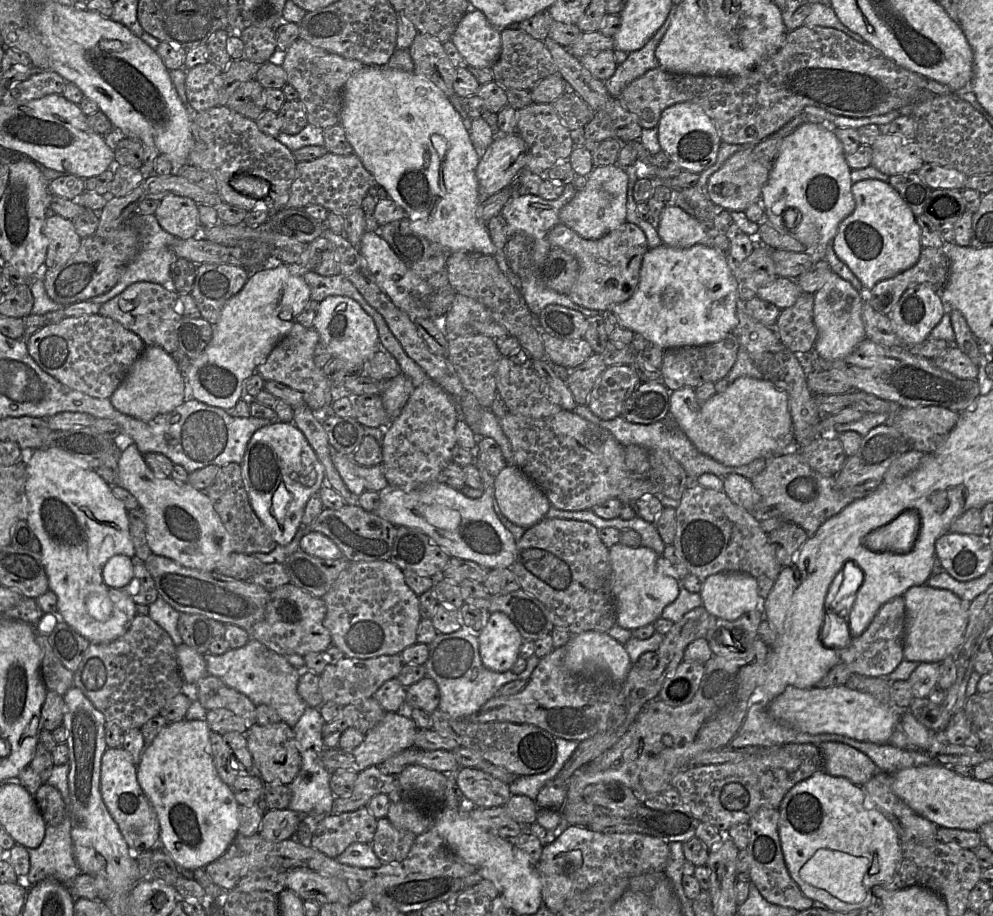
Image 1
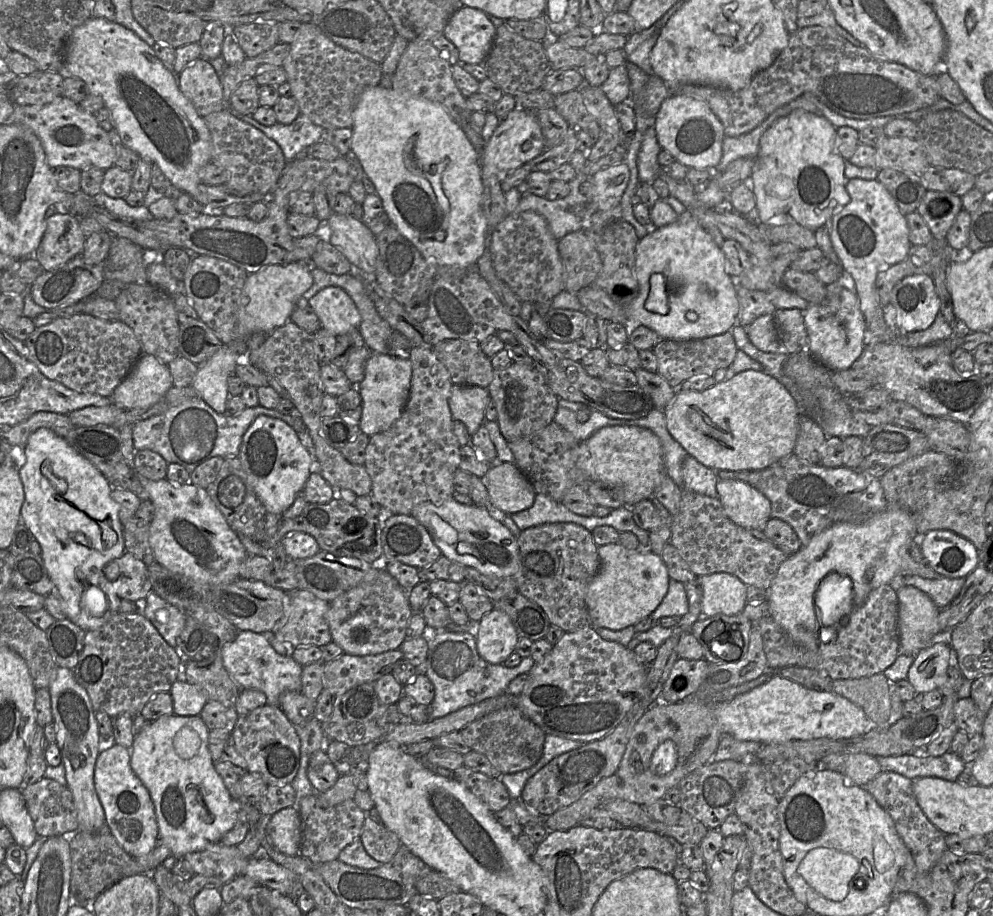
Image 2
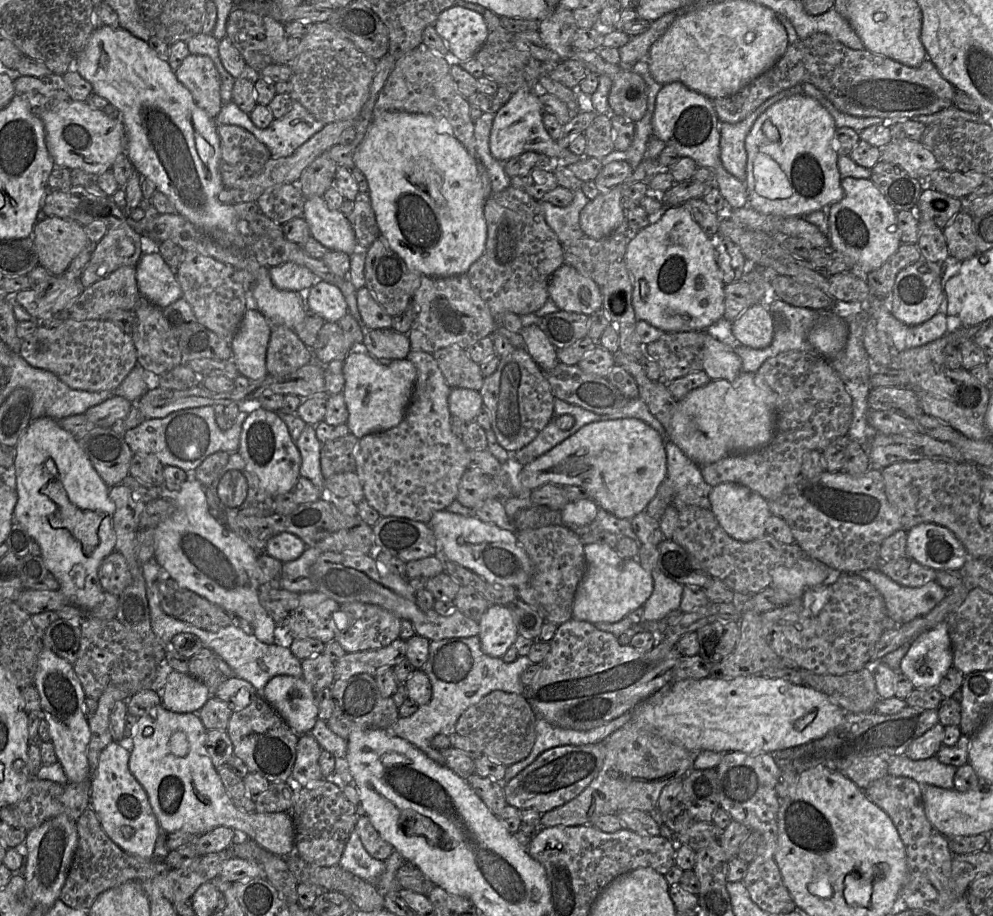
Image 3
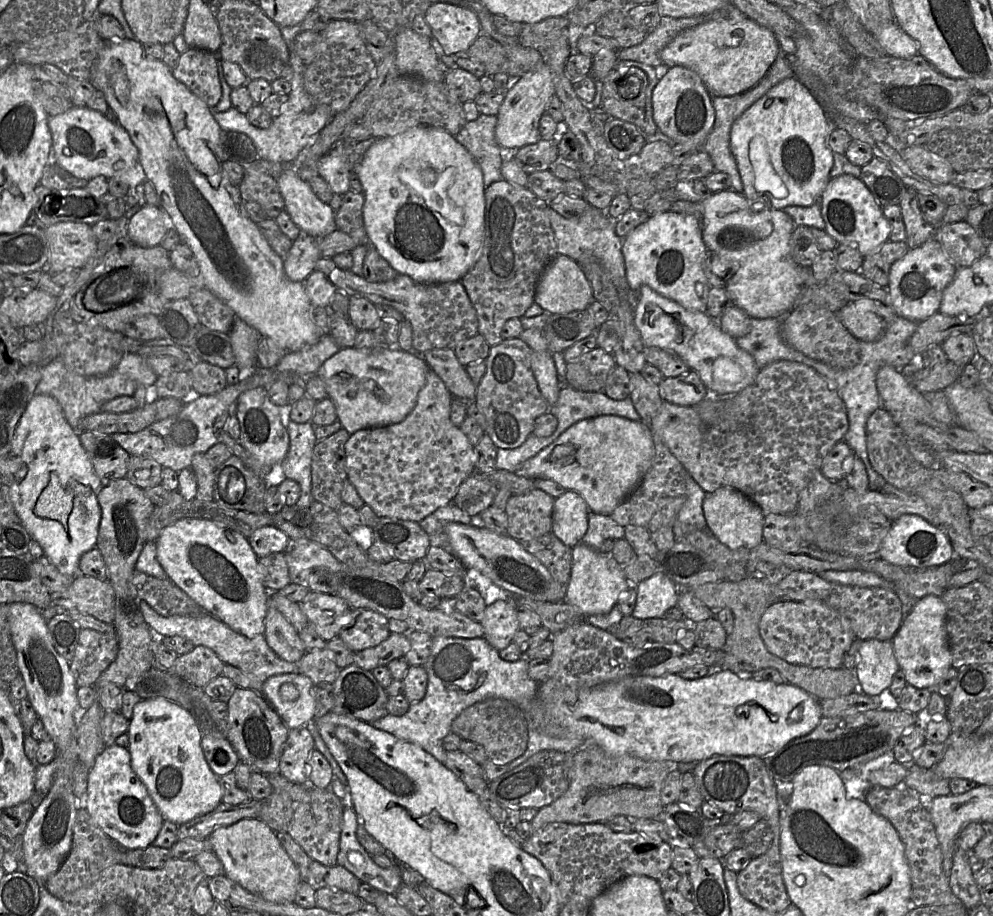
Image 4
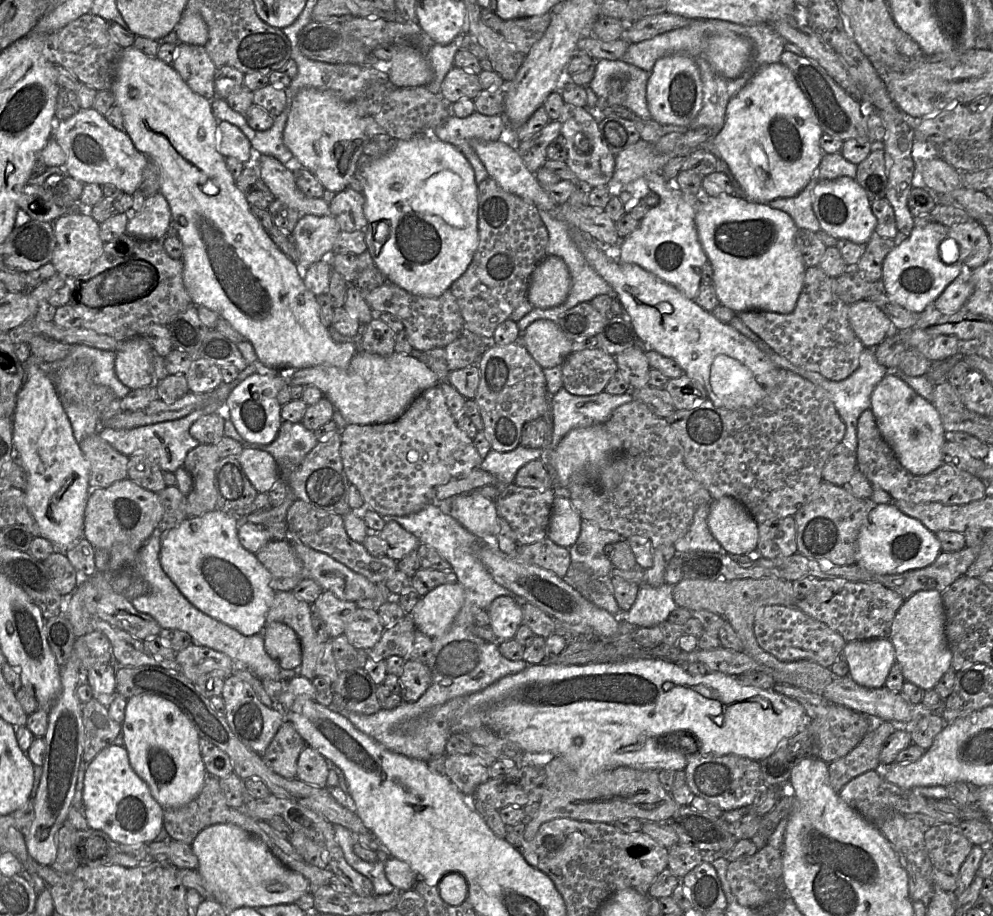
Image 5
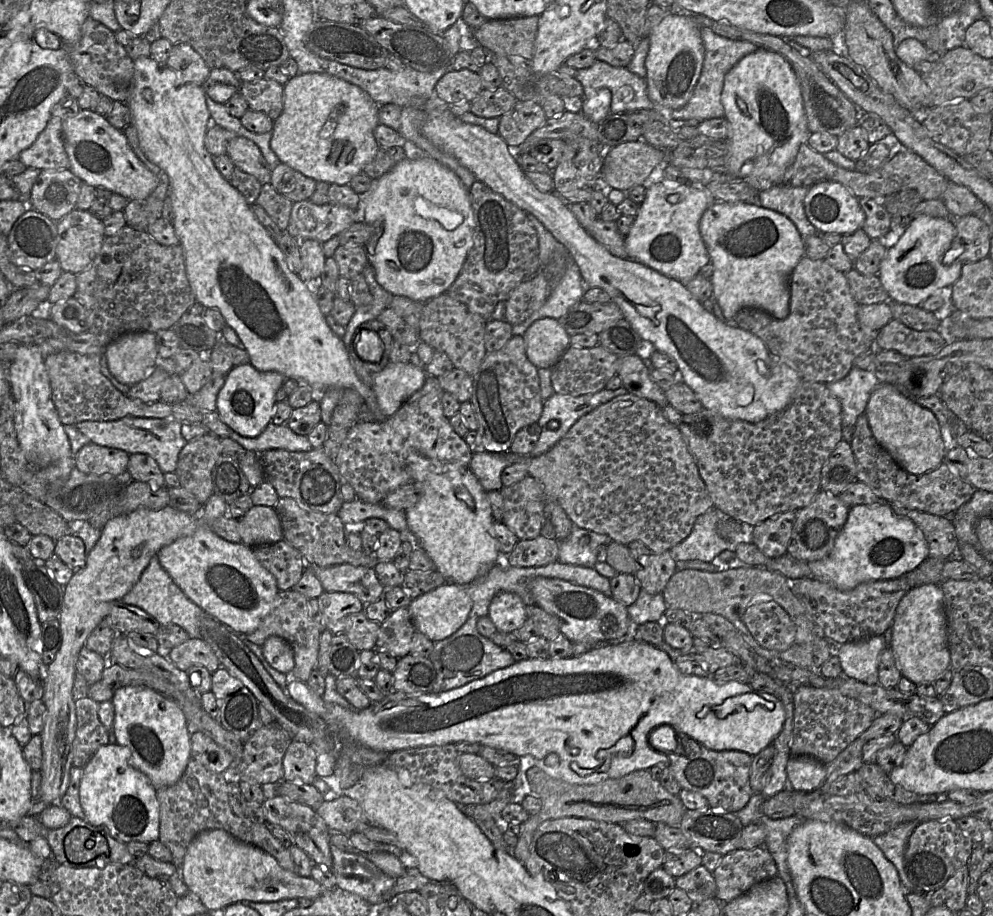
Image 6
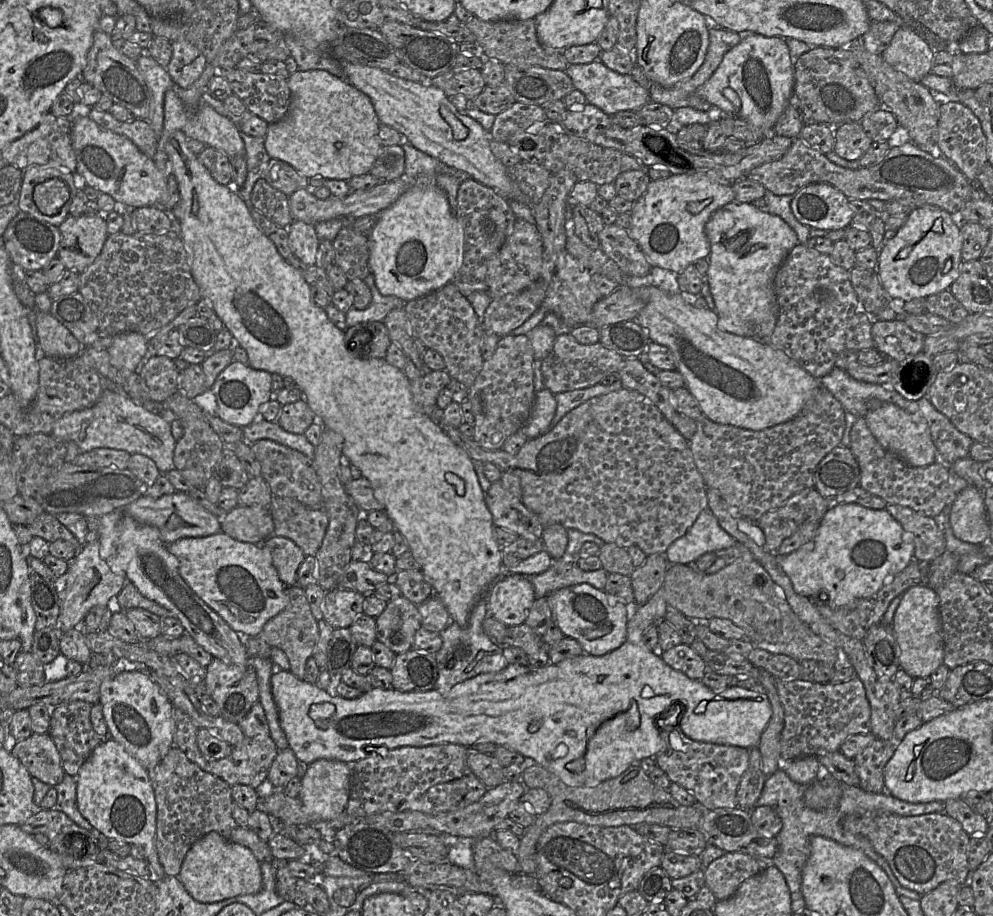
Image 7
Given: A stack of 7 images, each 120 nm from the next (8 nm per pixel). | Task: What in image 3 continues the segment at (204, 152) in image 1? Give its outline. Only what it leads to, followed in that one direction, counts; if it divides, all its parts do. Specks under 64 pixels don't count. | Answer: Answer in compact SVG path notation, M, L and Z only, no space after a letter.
M218 125L221 160L233 166L241 177L260 173L272 158L269 149L252 133L236 125Z

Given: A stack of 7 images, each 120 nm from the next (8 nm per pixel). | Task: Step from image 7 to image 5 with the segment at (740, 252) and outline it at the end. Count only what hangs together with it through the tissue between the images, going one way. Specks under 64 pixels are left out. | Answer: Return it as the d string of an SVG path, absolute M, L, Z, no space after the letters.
M703 192L696 197L697 232L714 270L713 285L720 304L732 309L735 313L747 310L782 314L792 312L803 286L807 266L796 243L798 227L790 215L770 207L768 203L755 203L736 194L708 197Z

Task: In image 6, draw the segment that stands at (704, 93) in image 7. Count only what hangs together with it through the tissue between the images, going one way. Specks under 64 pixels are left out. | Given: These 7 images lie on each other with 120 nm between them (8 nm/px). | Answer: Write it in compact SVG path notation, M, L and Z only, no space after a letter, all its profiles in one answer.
M764 48L738 61L724 78L721 102L724 117L729 122L729 149L725 155L726 167L737 178L747 182L758 192L781 185L786 170L792 165L800 146L808 142L808 129L802 92L791 64L780 54Z

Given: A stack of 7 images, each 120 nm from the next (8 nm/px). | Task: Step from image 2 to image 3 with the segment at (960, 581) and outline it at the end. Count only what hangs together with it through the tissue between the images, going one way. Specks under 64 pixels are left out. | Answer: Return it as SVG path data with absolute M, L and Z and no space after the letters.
M878 569L858 573L882 595L888 614L895 624L908 623L930 612L947 595L948 590L936 581L920 587L902 586Z

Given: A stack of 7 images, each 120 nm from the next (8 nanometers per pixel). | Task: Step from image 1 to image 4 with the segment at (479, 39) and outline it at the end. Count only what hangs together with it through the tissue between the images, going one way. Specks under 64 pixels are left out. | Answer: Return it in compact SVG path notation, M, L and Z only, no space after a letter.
M433 3L424 18L445 55L465 52L483 34L478 16L454 4Z

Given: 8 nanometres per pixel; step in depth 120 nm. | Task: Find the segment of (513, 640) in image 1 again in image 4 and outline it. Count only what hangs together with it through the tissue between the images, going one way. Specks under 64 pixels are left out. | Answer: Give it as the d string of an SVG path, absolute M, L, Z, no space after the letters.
M502 599L486 606L480 623L484 629L483 637L498 651L506 648L520 629L513 603Z

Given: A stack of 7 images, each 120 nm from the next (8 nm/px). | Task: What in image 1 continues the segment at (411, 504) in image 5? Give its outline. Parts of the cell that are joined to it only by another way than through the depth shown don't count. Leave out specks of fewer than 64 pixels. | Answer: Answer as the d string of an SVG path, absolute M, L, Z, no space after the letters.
M429 380L415 387L398 417L385 429L380 443L383 458L380 466L389 487L411 490L423 484L441 481L442 471L450 462L453 462L452 451L457 445L455 424L458 419L459 413L454 398L438 384Z

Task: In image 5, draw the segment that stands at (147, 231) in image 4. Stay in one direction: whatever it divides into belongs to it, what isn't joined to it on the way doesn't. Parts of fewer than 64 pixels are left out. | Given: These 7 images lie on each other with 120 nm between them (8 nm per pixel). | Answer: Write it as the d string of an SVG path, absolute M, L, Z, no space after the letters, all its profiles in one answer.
M159 192L146 198L138 212L131 212L126 233L138 239L163 240L171 219L169 204Z

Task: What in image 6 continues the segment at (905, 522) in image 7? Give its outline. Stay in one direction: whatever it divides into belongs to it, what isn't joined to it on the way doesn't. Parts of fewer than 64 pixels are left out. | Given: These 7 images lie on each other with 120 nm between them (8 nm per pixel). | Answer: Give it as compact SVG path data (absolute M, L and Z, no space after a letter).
M893 502L884 503L887 503L895 514L909 518L921 530L928 545L928 557L944 559L952 558L955 560L962 560L958 548L958 541L956 538L954 526L946 517L933 515L916 509L909 509Z

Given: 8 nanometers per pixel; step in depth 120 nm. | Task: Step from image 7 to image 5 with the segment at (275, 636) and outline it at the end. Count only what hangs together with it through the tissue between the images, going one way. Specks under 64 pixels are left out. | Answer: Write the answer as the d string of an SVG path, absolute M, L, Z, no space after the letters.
M277 591L266 617L266 625L281 622L291 627L299 637L302 661L298 674L312 680L322 644L312 626L312 605L298 599L292 591Z

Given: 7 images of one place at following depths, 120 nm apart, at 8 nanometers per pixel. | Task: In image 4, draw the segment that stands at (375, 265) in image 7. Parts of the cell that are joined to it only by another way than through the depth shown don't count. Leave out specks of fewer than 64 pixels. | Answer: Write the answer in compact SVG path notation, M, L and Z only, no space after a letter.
M420 125L395 136L377 138L363 154L361 163L356 163L353 172L358 174L363 186L363 217L369 245L374 247L399 274L407 275L420 283L447 283L460 281L464 277L477 260L485 238L485 187L479 164L453 135L440 127Z

